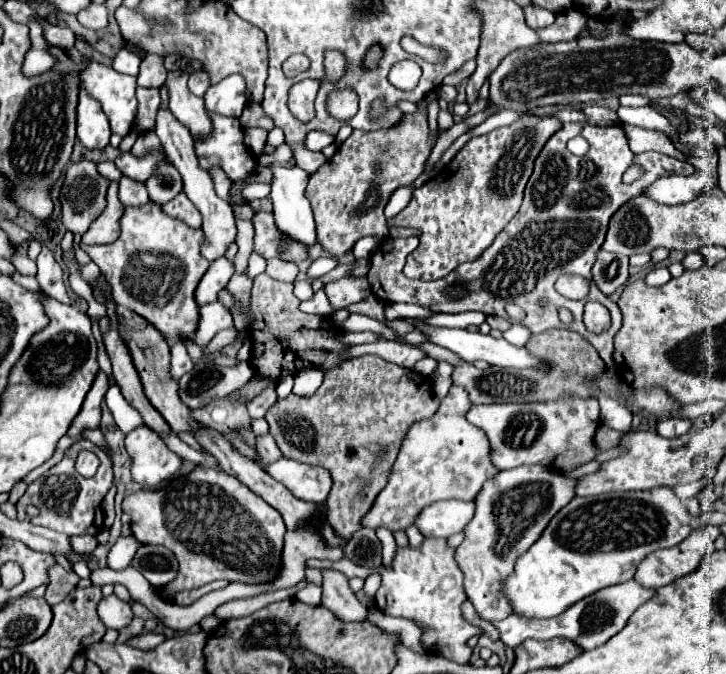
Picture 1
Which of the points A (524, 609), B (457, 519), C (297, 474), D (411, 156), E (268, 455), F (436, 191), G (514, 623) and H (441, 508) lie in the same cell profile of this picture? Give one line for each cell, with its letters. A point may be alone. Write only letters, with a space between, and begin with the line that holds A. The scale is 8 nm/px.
A
B H
C
D
E
F
G

